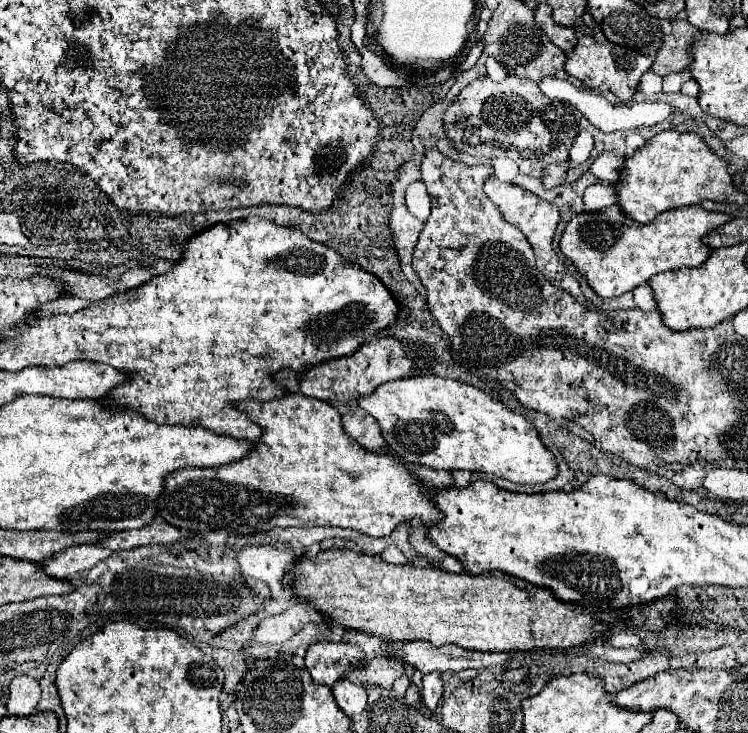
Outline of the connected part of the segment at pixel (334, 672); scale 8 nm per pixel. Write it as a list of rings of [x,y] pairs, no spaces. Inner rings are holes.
[[[320,640],[308,648],[304,660],[316,684],[334,686],[334,682],[346,676],[348,668],[352,670],[354,666],[358,666],[364,656],[358,646]]]

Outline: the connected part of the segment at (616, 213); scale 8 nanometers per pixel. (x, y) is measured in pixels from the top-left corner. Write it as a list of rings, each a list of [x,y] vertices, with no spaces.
[[[614,204],[598,212],[576,214],[560,238],[560,250],[578,266],[598,296],[612,298],[634,290],[654,274],[692,268],[706,262],[710,248],[702,238],[728,220],[732,220],[730,214],[708,212],[702,206],[682,206],[664,212],[652,224],[640,224]]]

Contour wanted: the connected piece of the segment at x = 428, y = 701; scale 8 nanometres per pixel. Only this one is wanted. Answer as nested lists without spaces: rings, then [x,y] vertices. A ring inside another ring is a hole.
[[[430,672],[430,674],[424,676],[424,682],[422,682],[422,700],[430,710],[438,708],[440,698],[442,698],[442,688],[444,688],[444,682],[442,682],[440,672]]]

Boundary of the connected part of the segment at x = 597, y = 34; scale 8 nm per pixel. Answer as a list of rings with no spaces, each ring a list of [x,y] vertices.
[[[586,12],[586,16],[582,16],[582,26],[576,28],[576,38],[578,38],[578,44],[576,48],[572,50],[572,54],[568,56],[566,60],[566,72],[578,80],[582,80],[588,88],[596,90],[598,86],[604,86],[608,88],[620,102],[628,102],[632,98],[632,94],[636,92],[638,84],[640,84],[640,78],[646,70],[652,68],[652,60],[644,54],[638,54],[630,48],[624,48],[624,46],[616,46],[612,44],[600,24]]]

